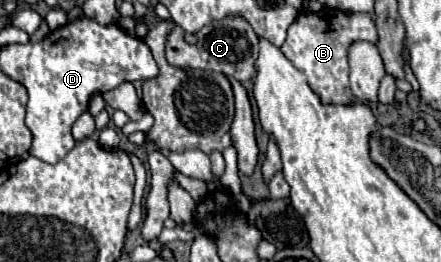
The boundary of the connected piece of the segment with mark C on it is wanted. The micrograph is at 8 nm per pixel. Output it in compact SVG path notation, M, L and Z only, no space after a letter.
M225 16L225 20L213 20L211 24L201 28L201 32L197 32L195 38L197 42L189 44L185 40L185 30L173 22L173 28L167 36L167 48L165 48L167 62L177 68L201 68L201 70L221 72L239 82L251 80L255 76L253 62L259 52L257 34L253 32L253 28L243 16Z

